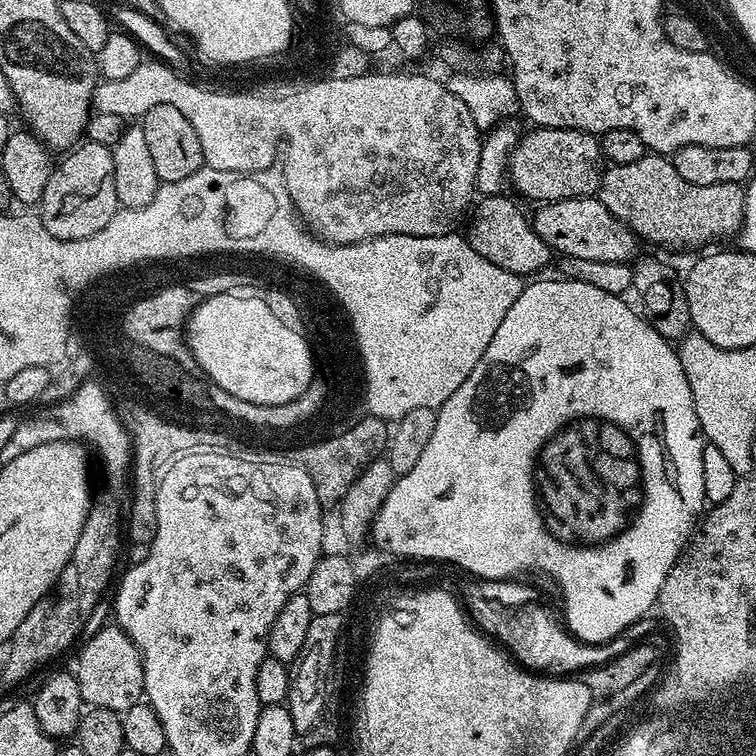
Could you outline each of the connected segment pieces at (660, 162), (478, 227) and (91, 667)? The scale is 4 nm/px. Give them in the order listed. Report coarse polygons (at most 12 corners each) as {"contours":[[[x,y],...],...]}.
{"contours":[[[664,154],[605,167],[598,198],[641,241],[735,237],[745,189]],[[500,193],[481,197],[464,236],[521,278],[552,251]],[[106,624],[81,645],[74,675],[89,707],[141,703],[134,642]]]}

